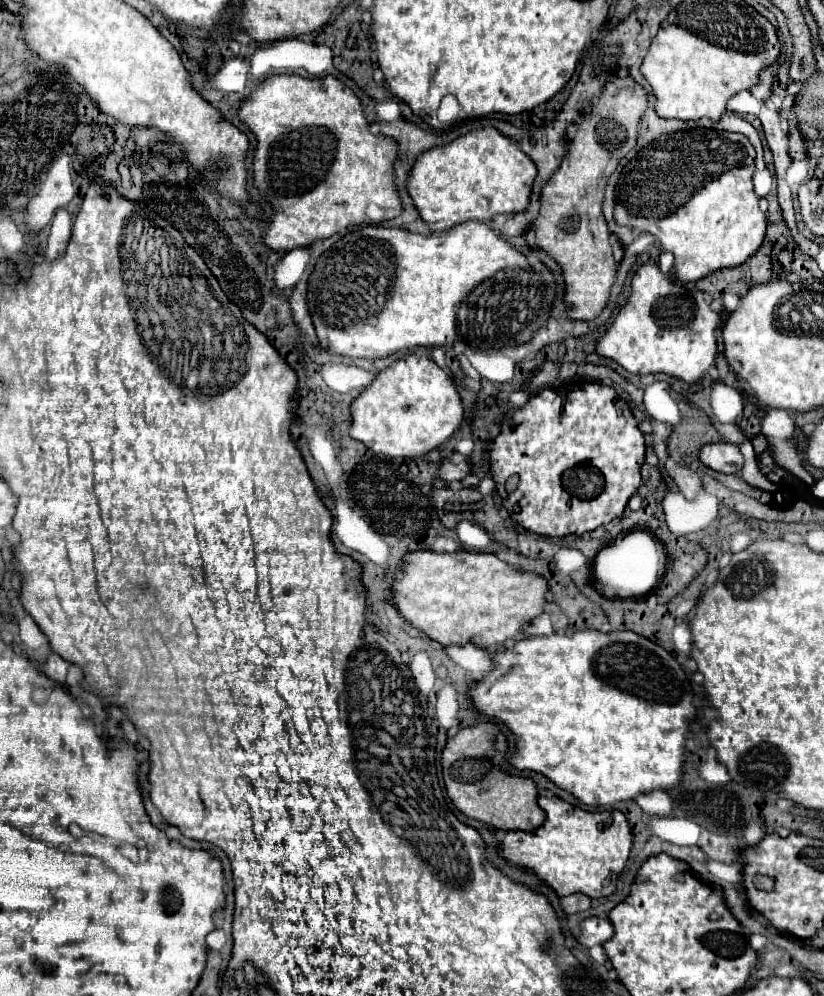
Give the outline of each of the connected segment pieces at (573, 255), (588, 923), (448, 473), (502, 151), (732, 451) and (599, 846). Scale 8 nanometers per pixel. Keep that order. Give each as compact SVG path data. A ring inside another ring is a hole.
M626 77L608 83L592 113L580 123L560 167L542 189L542 209L532 229L536 231L538 247L554 257L566 275L566 303L572 319L590 321L608 305L614 285L612 251L608 247L592 249L592 245L610 245L610 229L602 213L604 189L618 161L636 147L638 125L646 107L648 93L634 79Z
M588 917L582 921L582 933L578 937L578 941L586 947L594 947L594 945L604 945L606 939L612 937L614 929L612 923L608 919L598 919L598 917Z
M454 453L454 455L450 455L448 459L442 461L440 479L444 479L444 481L460 481L466 475L470 475L470 471L472 471L472 465L470 465L468 457L462 457L460 453Z
M484 127L422 153L412 167L408 191L420 217L440 233L466 221L490 221L494 215L526 211L536 175L534 161L510 137L494 127Z
M734 443L704 445L700 451L700 459L704 465L718 473L738 473L738 469L742 469L744 465L744 455Z
M542 797L538 803L546 809L544 825L534 831L508 831L500 841L502 855L508 861L534 871L560 897L572 893L584 893L592 899L612 895L634 843L634 833L626 815L622 811L590 813L568 805L558 797Z

